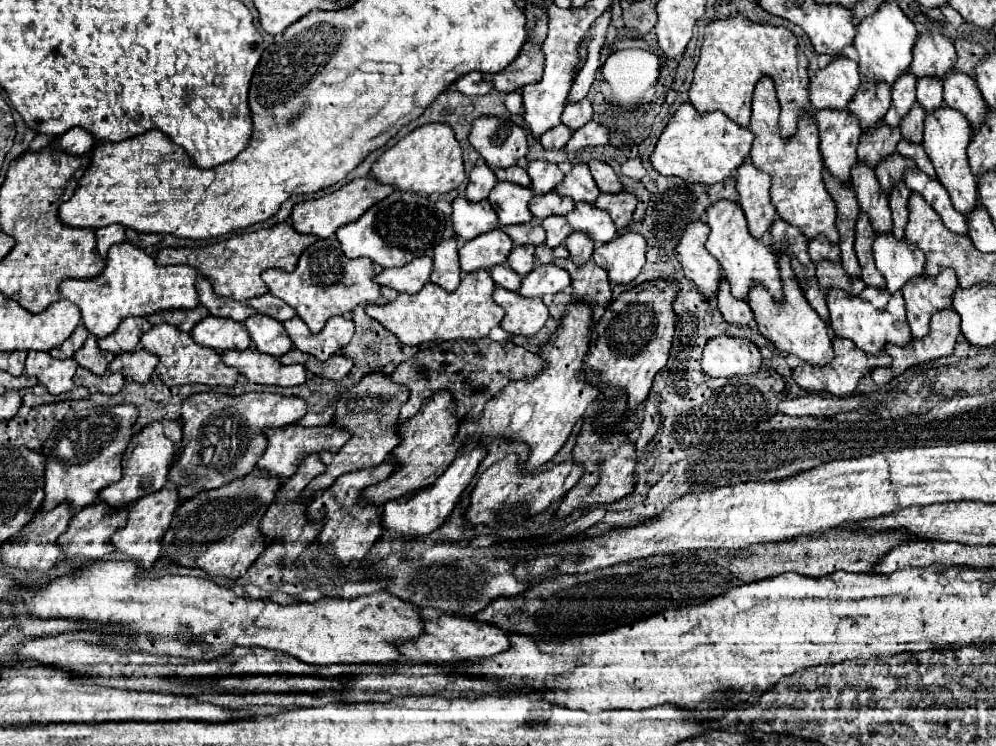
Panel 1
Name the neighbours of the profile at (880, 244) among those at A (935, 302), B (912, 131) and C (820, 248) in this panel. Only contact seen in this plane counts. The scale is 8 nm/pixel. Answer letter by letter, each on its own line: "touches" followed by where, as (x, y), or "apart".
A: touches (912, 280)
B: apart
C: apart

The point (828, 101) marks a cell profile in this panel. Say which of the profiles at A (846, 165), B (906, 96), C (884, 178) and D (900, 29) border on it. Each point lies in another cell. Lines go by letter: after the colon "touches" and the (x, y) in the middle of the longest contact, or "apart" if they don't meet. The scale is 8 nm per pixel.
A: touches (833, 109)
B: apart
C: apart
D: touches (859, 72)

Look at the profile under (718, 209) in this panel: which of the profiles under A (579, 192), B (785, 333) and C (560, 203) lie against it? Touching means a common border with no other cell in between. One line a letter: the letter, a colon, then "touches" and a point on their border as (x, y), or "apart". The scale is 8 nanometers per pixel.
A: apart
B: touches (767, 288)
C: apart

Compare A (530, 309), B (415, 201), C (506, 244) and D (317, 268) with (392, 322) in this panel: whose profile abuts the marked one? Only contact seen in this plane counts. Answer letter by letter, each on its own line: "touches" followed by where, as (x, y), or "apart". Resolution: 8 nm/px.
A: touches (498, 304)
B: apart
C: touches (477, 270)
D: touches (372, 303)

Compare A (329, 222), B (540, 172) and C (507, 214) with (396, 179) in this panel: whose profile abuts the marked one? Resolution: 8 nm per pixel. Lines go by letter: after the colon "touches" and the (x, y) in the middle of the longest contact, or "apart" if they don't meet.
A: touches (381, 182)
B: apart
C: apart

